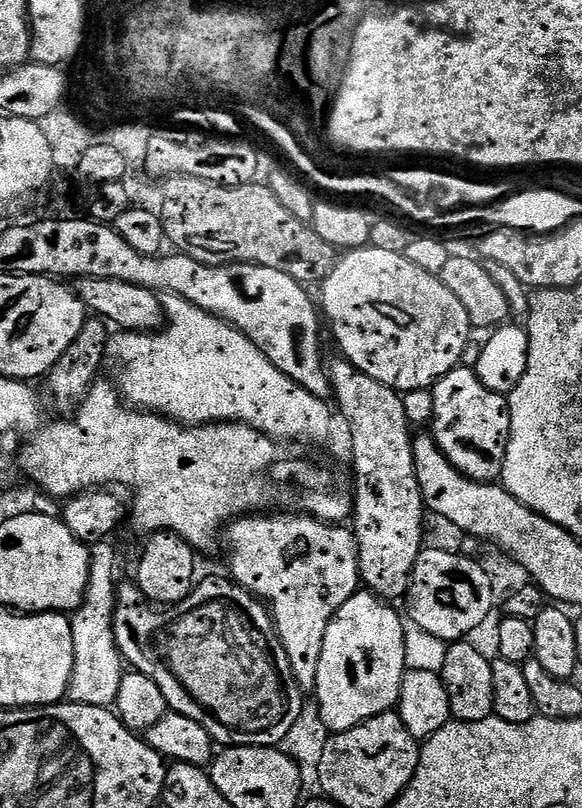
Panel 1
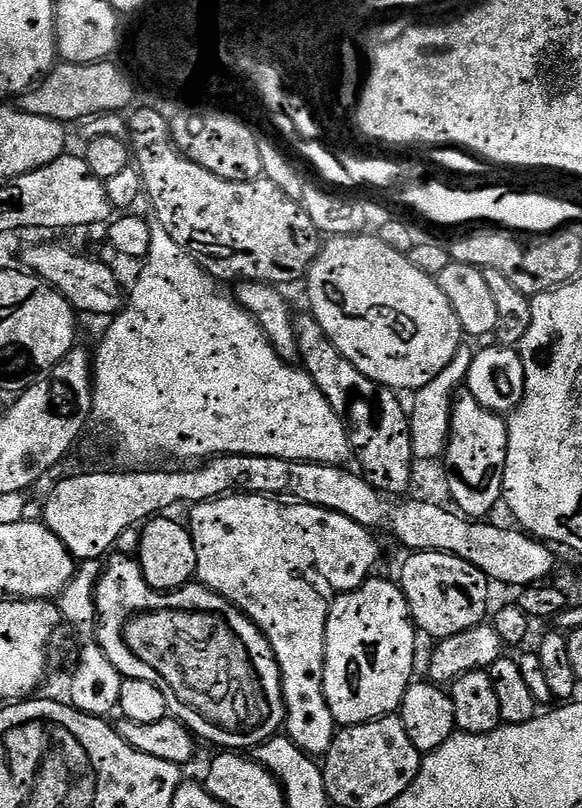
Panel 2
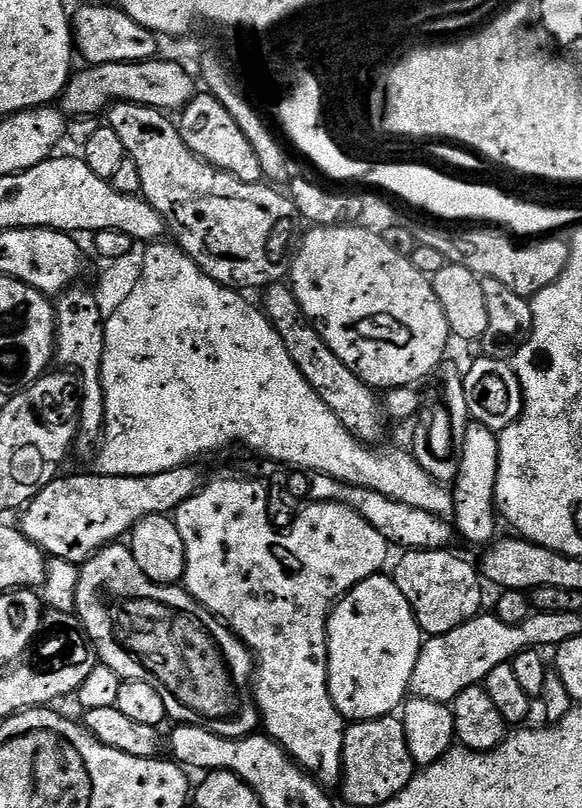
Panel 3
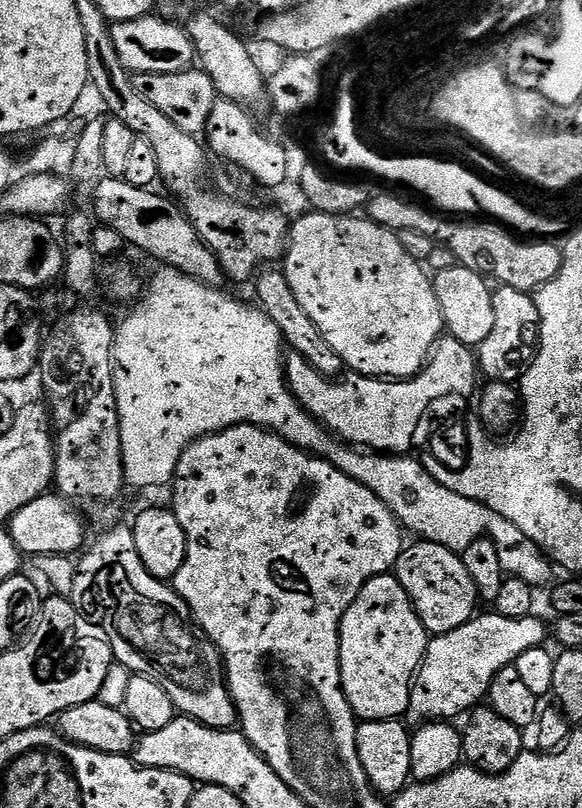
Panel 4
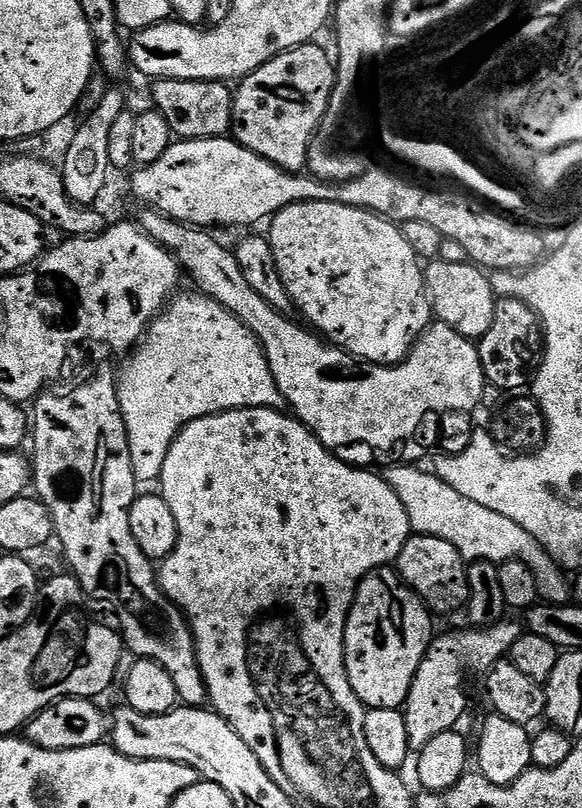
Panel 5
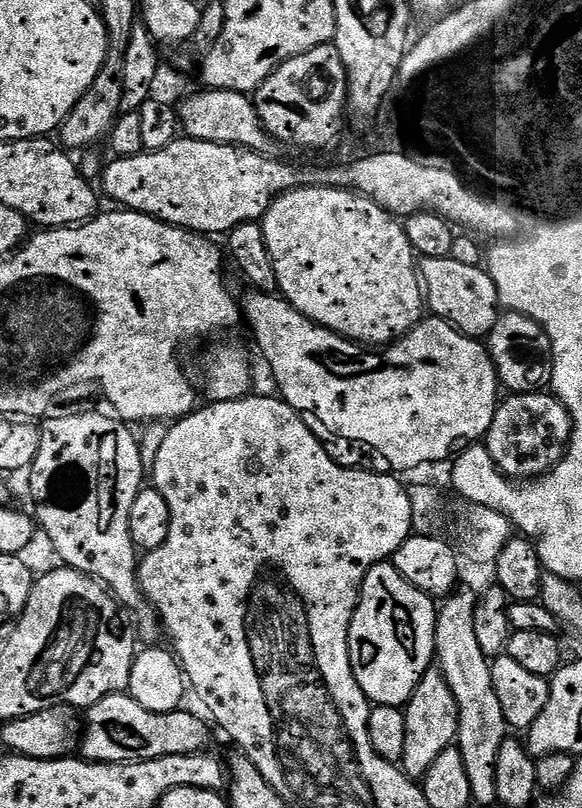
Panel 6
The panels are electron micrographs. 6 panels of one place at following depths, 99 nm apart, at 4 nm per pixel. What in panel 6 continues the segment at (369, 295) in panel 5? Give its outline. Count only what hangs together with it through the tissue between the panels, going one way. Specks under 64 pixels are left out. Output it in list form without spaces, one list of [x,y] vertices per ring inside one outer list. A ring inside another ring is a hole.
[[[296,188],[293,192],[282,194],[272,203],[268,213],[264,215],[262,223],[266,234],[266,246],[270,250],[270,258],[274,262],[274,274],[279,295],[290,301],[303,316],[310,318],[315,324],[321,324],[322,327],[338,333],[339,336],[344,336],[347,340],[354,340],[357,344],[383,346],[400,339],[415,324],[420,323],[425,315],[426,297],[418,275],[418,257],[410,246],[408,235],[404,233],[403,223],[397,217],[391,216],[384,208],[380,208],[374,202],[361,196],[360,193],[348,192],[345,188]]]

